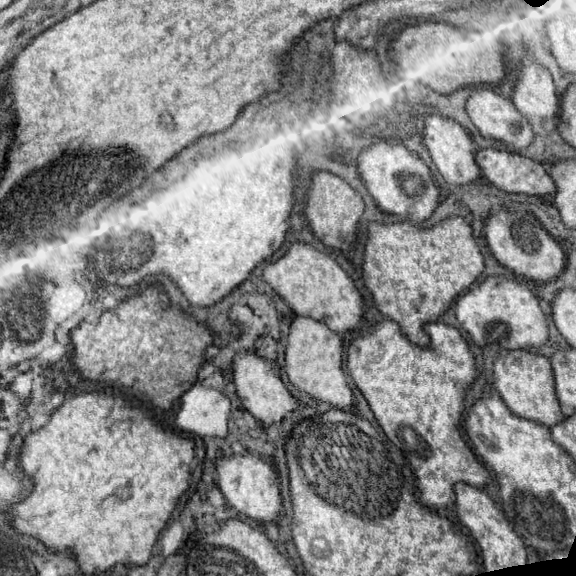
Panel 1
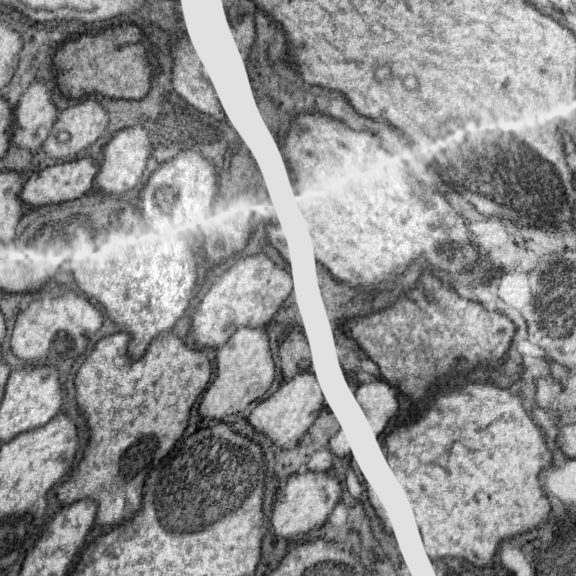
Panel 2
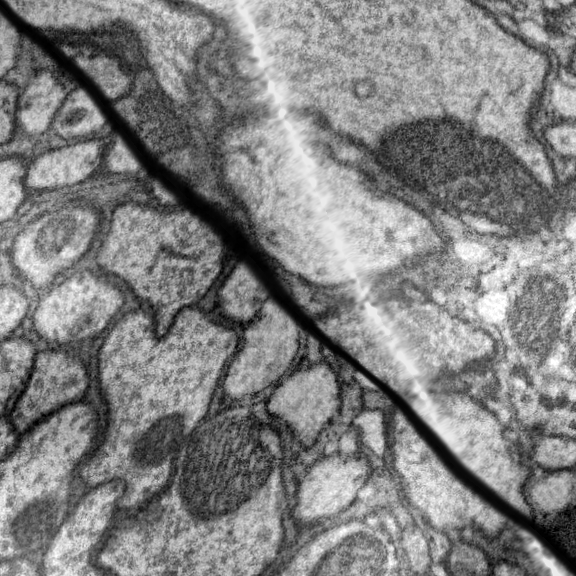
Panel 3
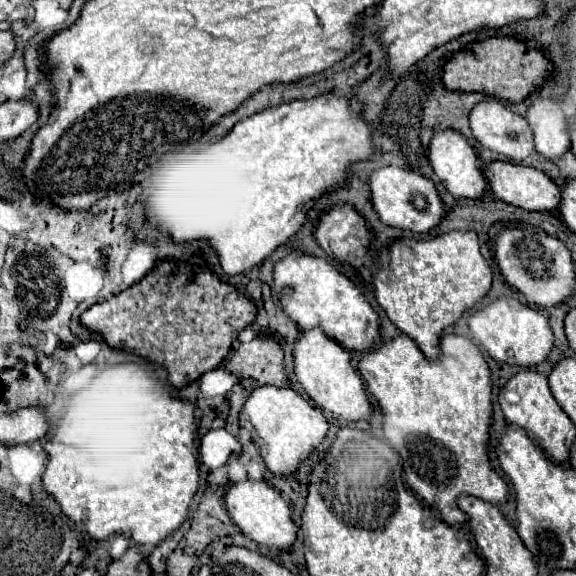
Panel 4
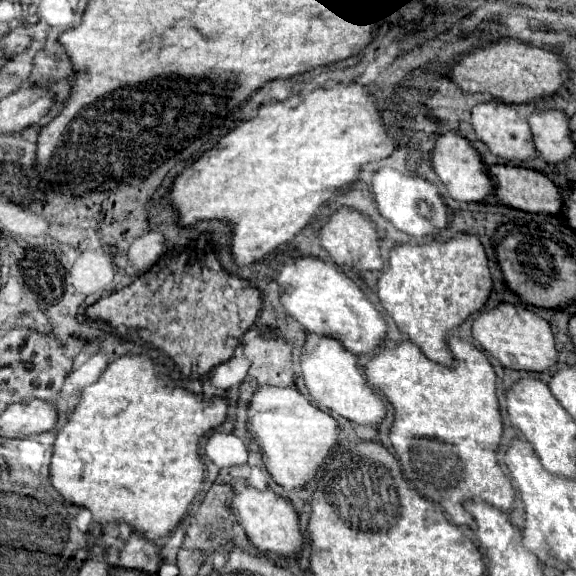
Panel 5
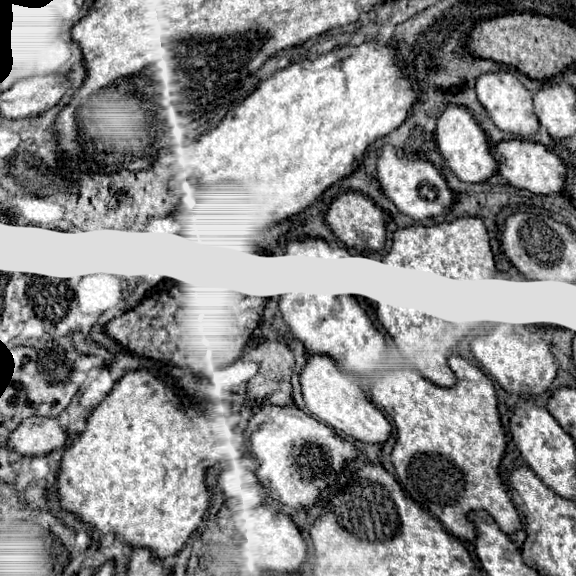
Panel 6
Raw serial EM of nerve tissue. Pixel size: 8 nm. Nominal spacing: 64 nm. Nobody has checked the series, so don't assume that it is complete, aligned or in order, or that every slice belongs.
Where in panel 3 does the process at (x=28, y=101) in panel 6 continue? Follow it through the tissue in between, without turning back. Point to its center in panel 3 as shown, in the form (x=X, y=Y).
(x=572, y=141)

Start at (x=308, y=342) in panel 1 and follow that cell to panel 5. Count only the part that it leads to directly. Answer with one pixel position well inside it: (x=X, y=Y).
(x=330, y=373)

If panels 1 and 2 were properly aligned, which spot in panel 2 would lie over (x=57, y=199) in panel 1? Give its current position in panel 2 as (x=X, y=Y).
(x=517, y=191)

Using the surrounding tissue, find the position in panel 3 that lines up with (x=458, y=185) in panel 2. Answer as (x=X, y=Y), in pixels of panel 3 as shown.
(x=446, y=206)

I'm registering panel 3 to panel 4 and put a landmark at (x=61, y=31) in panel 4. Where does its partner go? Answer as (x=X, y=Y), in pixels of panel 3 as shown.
(x=513, y=42)

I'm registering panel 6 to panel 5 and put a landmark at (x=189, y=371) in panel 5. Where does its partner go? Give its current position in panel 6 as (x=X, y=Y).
(x=188, y=401)

